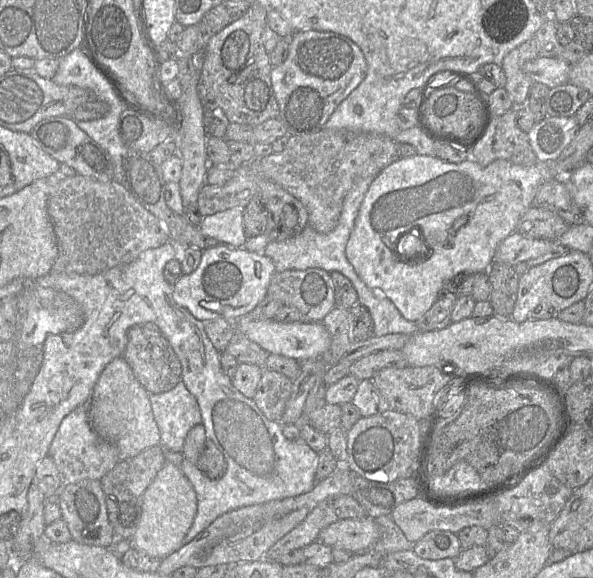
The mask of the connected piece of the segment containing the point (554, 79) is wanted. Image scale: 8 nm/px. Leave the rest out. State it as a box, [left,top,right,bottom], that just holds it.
[523,56,571,88]

